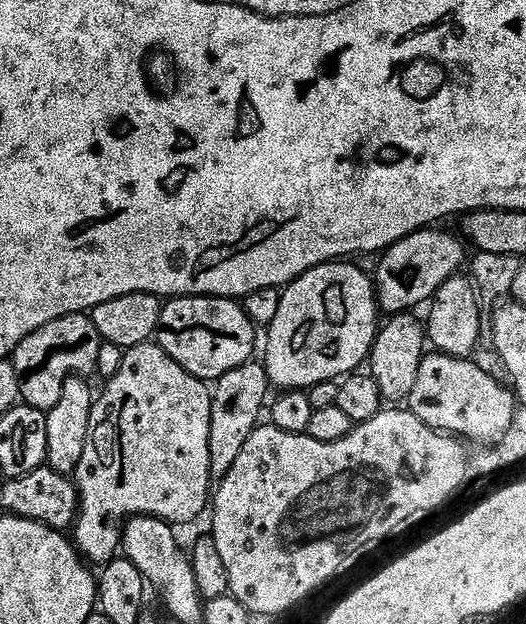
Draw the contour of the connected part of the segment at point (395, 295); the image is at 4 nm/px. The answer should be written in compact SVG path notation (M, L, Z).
M431 226L420 232L413 232L396 242L382 253L380 268L376 273L378 307L386 314L406 314L433 300L434 295L456 275L467 263L468 244L461 235L441 232L441 227Z

